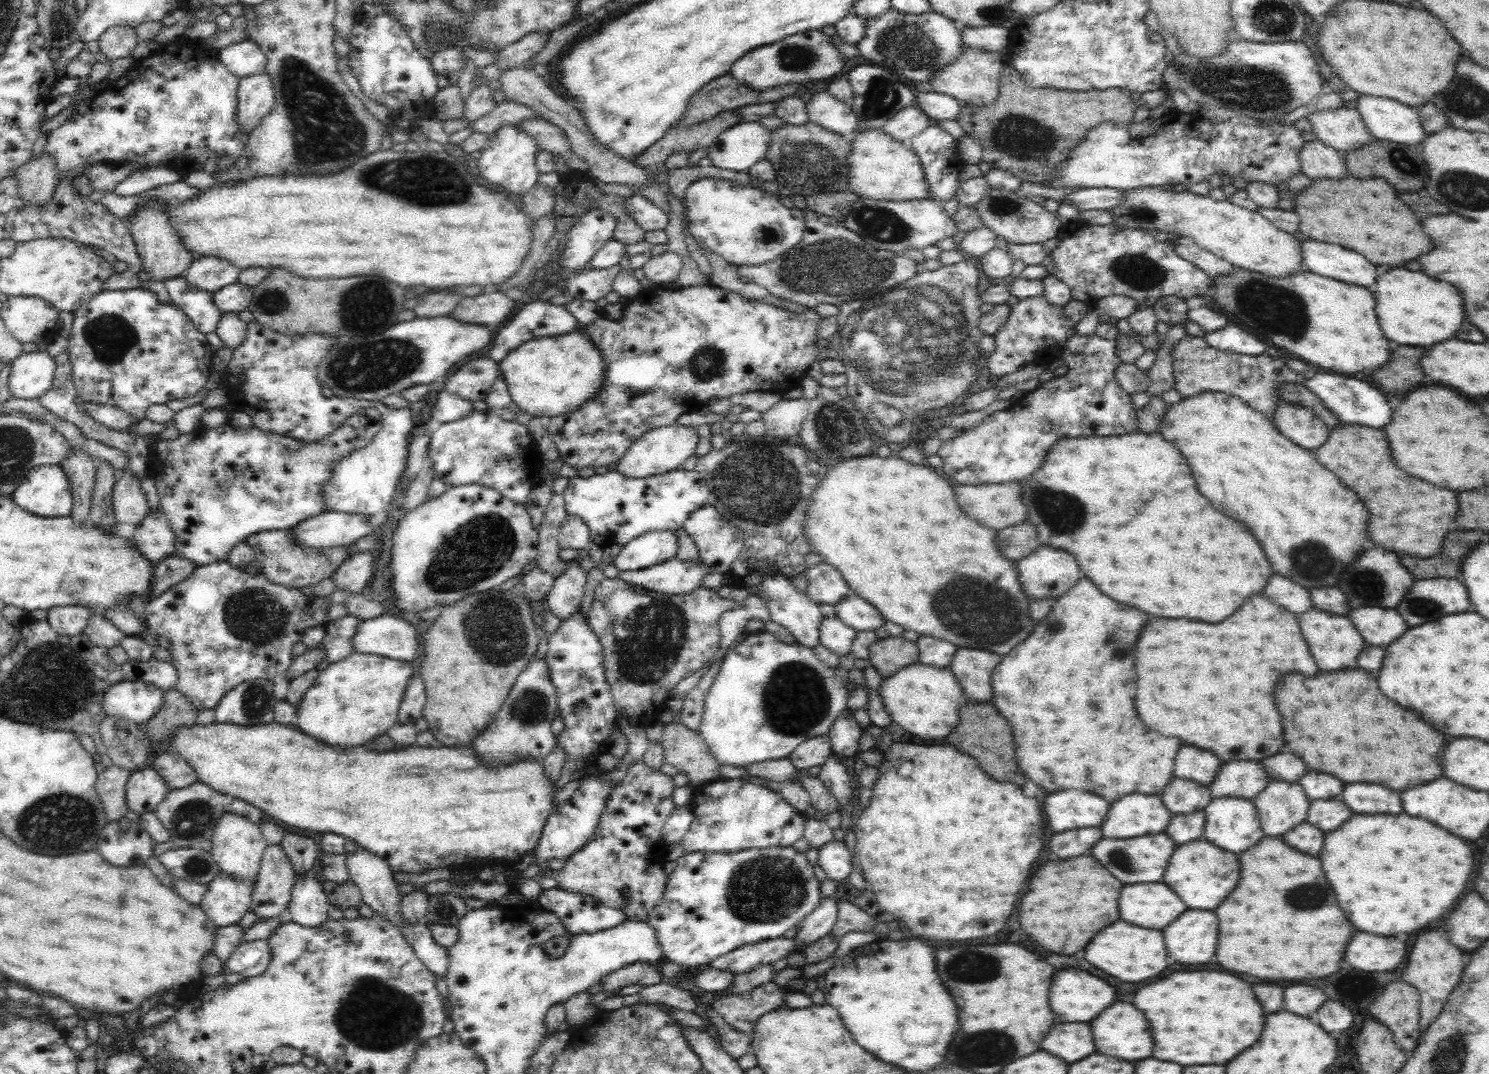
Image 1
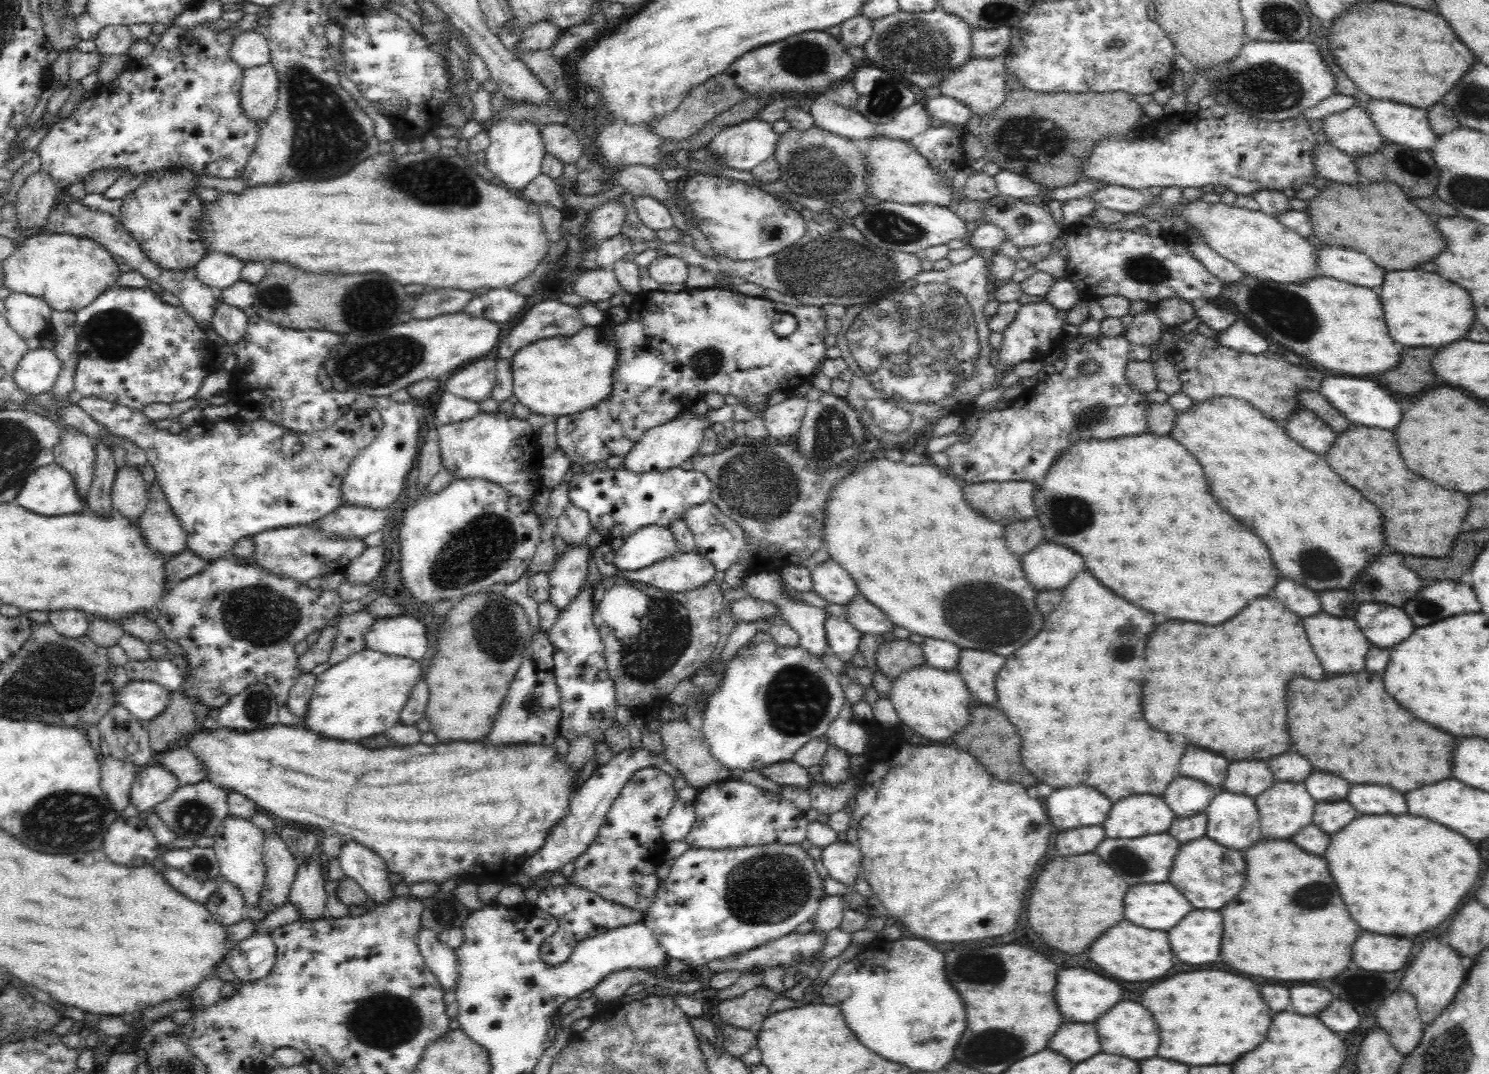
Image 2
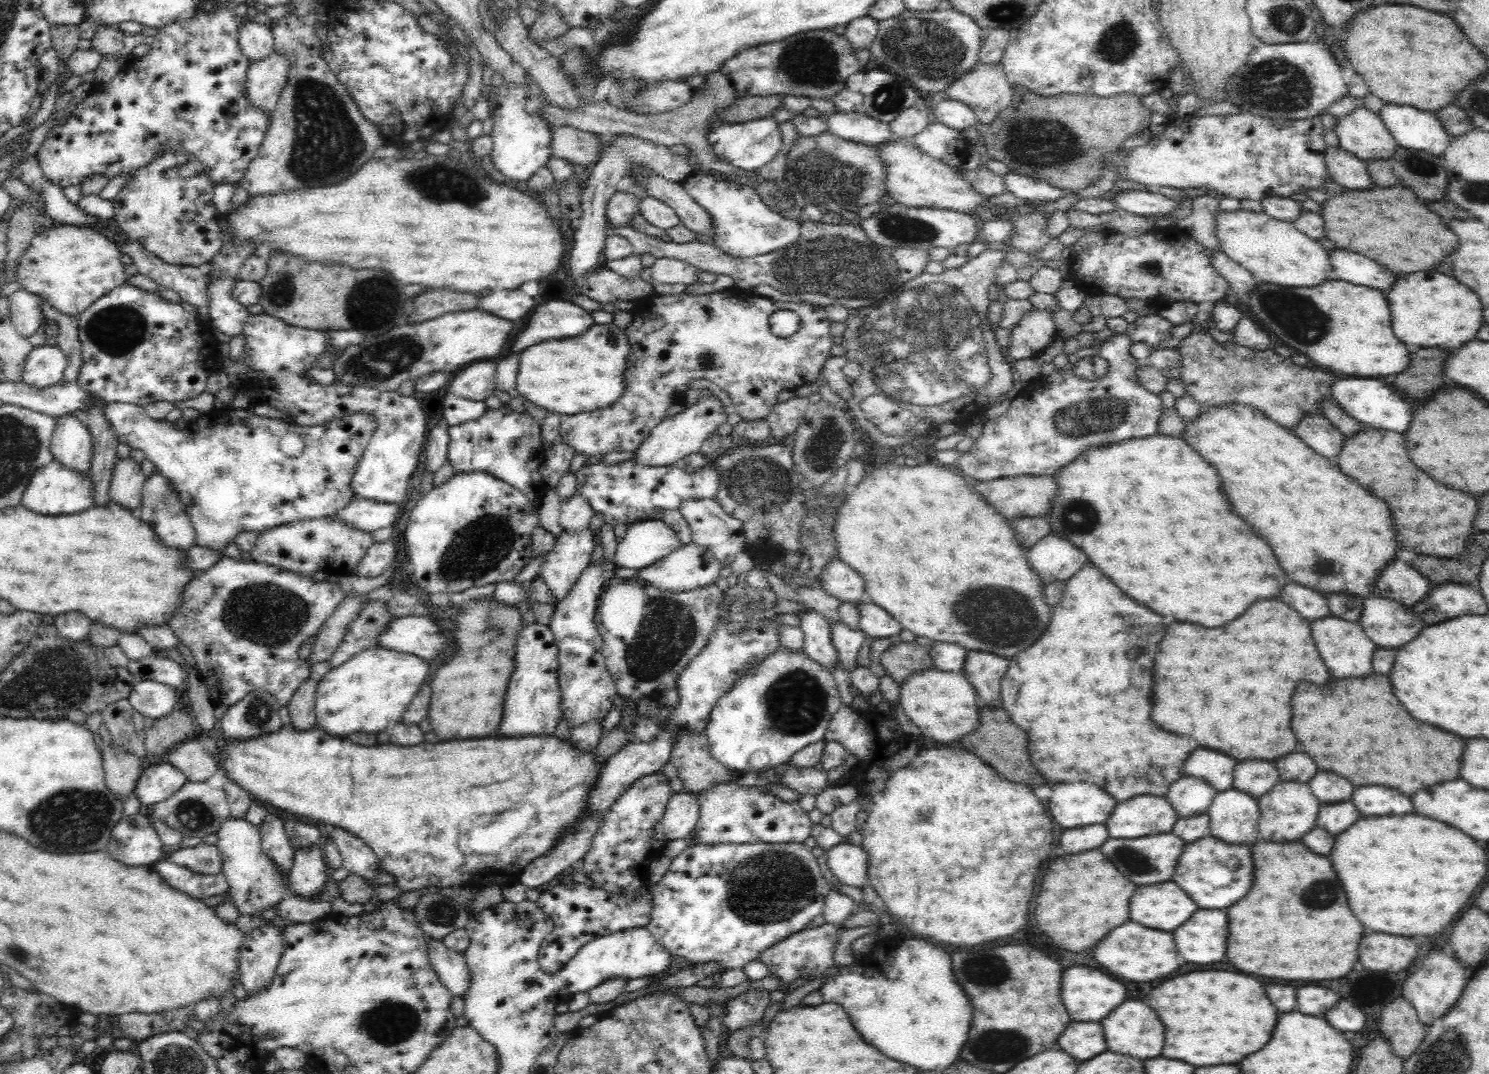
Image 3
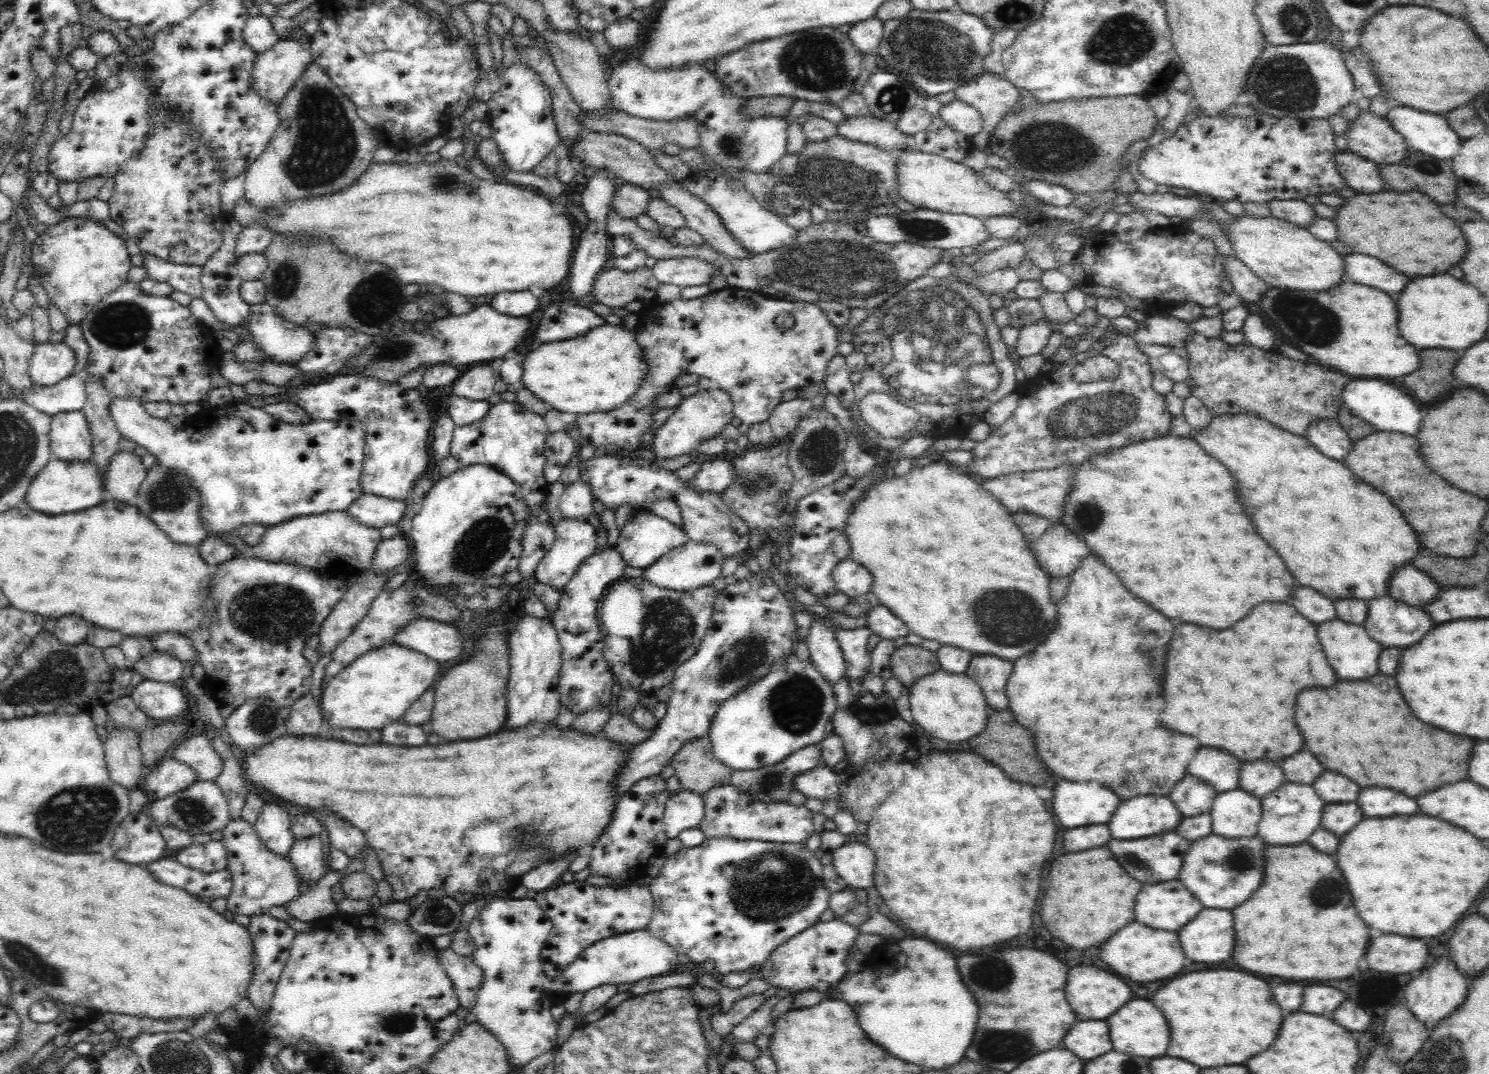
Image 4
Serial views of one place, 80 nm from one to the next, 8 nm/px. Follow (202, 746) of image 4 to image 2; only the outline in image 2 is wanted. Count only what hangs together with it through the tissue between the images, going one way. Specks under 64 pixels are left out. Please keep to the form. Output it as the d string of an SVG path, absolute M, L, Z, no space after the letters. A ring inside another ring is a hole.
M184 747L163 752L159 765L176 777L177 787L193 785L206 778L206 769L192 755L192 751Z

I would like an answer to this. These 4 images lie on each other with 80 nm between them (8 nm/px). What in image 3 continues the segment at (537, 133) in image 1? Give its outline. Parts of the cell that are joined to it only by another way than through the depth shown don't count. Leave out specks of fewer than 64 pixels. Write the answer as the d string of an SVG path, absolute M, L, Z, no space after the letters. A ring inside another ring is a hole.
M554 126L550 128L552 142L550 154L567 160L570 164L592 164L600 158L600 150L608 142L609 136L593 135L571 126Z

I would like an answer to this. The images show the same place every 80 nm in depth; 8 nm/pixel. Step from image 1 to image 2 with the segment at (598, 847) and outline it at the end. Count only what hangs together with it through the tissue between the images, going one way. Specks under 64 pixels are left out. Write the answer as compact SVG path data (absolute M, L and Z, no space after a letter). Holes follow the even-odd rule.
M646 766L646 768L636 770L624 782L618 796L612 800L608 814L604 816L604 822L600 825L594 842L573 860L574 874L566 878L566 884L576 886L581 890L588 890L594 895L602 897L603 900L608 900L626 909L636 910L646 916L647 910L652 906L656 892L662 884L656 868L664 862L664 854L668 848L666 848L666 841L662 838L661 828L677 798L676 791L673 778L657 766Z

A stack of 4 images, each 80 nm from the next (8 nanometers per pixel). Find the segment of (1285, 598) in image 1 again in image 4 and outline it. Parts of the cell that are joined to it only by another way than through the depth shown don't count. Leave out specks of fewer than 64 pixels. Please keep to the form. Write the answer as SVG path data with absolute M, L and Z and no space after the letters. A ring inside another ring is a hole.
M1294 586L1290 604L1310 622L1326 622L1326 620L1334 620L1336 611L1334 611L1333 600L1328 600L1323 594L1312 590L1312 588L1304 588L1304 586Z

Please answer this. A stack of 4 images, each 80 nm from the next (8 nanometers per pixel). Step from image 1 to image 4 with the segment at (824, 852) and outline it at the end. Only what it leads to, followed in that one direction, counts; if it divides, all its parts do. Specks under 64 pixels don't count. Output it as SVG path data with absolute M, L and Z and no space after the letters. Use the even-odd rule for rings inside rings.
M846 843L831 851L831 863L847 887L867 889L873 886L874 854L864 843Z

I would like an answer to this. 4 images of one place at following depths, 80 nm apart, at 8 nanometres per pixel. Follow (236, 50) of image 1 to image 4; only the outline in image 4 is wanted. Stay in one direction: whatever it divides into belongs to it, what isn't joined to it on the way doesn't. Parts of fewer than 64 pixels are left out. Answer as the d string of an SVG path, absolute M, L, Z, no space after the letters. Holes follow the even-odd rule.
M264 15L248 17L243 26L242 39L246 45L255 53L256 57L268 50L280 41L272 23Z

